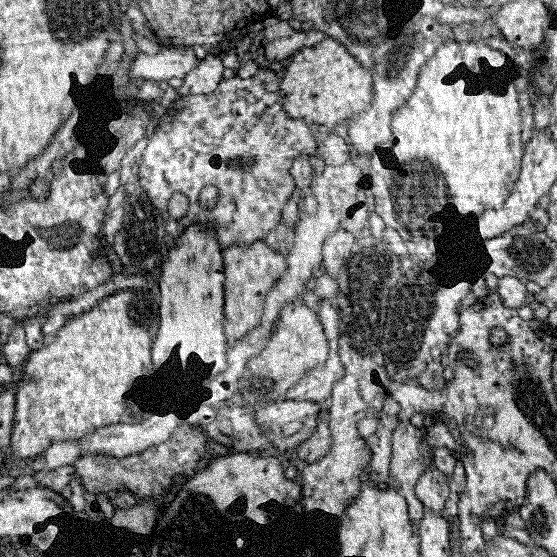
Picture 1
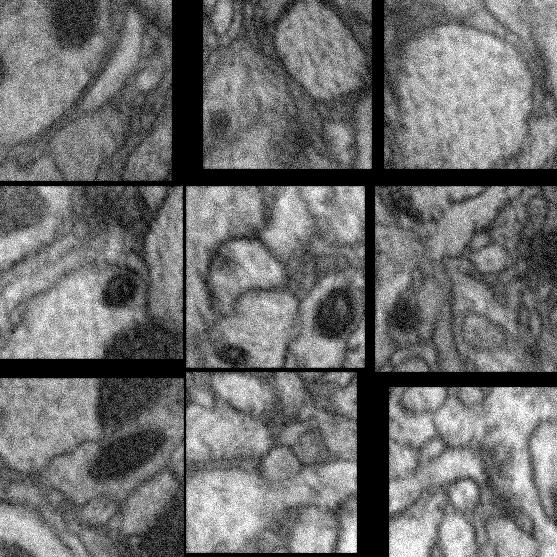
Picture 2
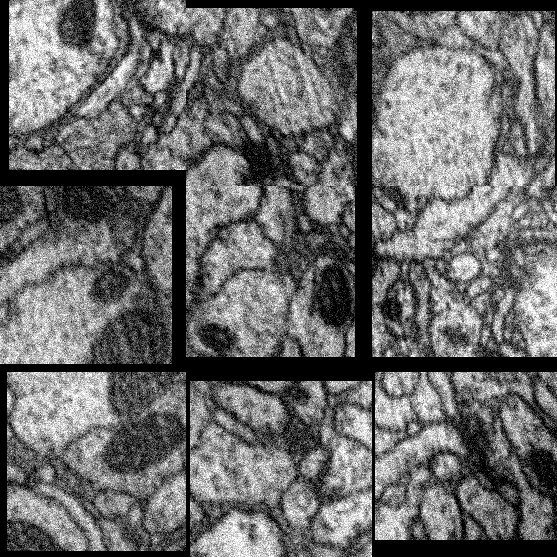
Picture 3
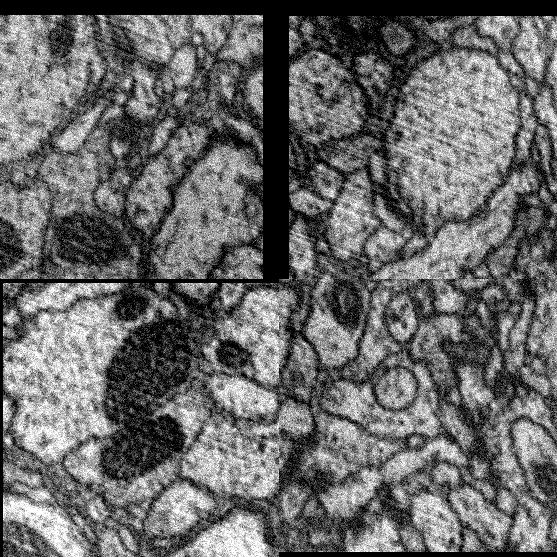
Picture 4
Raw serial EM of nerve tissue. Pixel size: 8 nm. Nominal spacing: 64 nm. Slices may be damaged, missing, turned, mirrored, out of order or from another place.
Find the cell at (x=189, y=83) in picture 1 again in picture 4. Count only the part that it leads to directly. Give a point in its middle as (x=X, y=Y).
(x=184, y=65)

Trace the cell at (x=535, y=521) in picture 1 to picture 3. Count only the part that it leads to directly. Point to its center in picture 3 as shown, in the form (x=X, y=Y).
(x=541, y=453)

